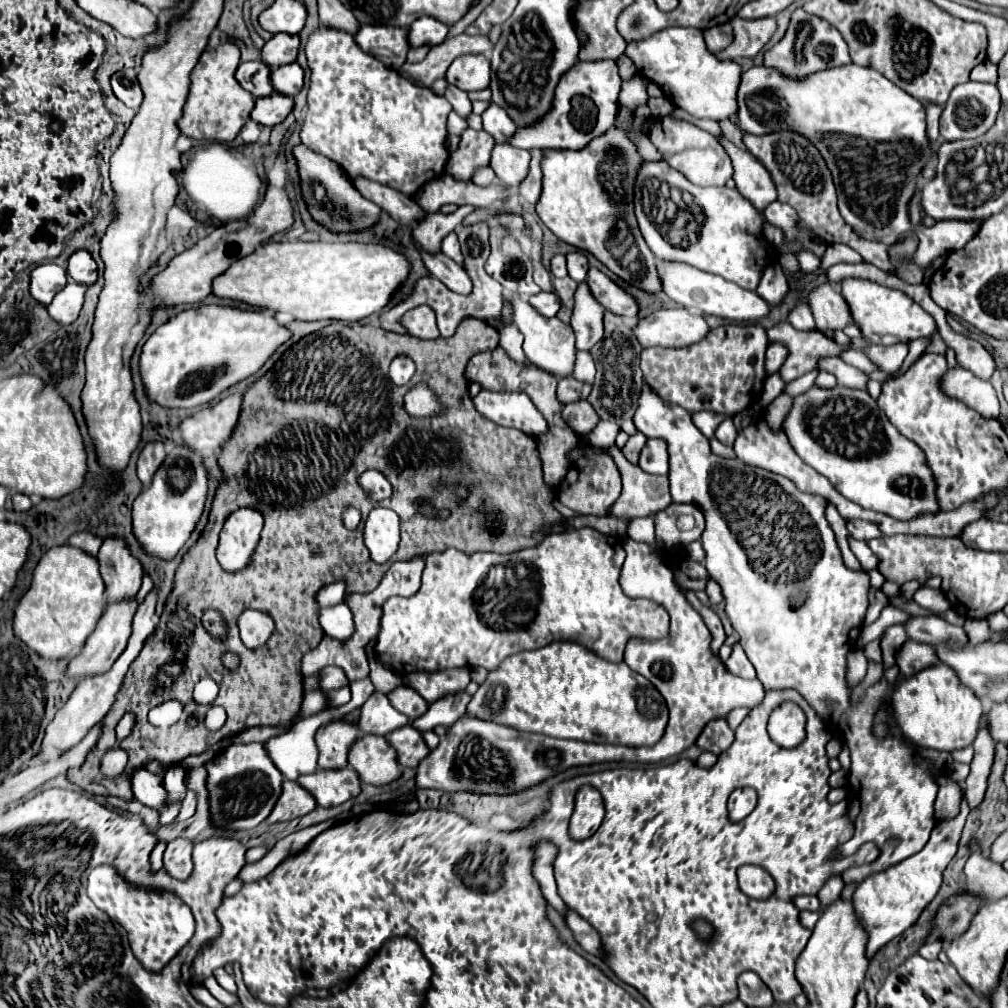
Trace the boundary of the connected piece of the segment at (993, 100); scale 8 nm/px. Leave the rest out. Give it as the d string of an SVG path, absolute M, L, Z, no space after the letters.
M967 82L953 88L943 114L941 114L941 138L947 142L965 140L965 138L979 138L983 136L995 122L999 112L999 90L995 84L985 82Z

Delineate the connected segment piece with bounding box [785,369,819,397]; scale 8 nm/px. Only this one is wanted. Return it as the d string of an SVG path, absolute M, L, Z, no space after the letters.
M816 369L806 373L805 375L803 375L798 379L795 379L787 383L787 386L785 388L785 393L793 397L802 394L803 392L806 392L807 390L809 390L809 388L811 388L814 385L818 373L819 370Z

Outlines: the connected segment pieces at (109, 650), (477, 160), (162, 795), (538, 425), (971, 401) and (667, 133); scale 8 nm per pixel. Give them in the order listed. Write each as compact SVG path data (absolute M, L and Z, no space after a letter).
M137 596L133 598L133 602L113 602L113 606L107 606L105 614L101 616L101 622L97 624L95 632L91 634L91 638L85 642L85 648L81 654L77 654L71 662L69 662L69 676L75 678L87 678L99 672L105 672L113 666L113 662L121 656L121 652L127 646L127 640L131 636L131 622L133 622L133 614L137 612Z
M467 128L467 132L463 132L461 136L457 150L453 150L449 156L447 172L457 180L471 182L475 170L489 166L489 154L493 150L493 144L493 138L485 130L477 132Z
M141 768L133 774L133 794L135 798L157 810L159 812L159 822L167 824L167 822L173 822L177 816L179 816L179 810L181 810L181 802L179 800L173 800L169 802L169 794L163 786L163 778L157 776L157 774L151 774L149 770Z
M481 390L473 398L473 404L481 416L499 426L517 428L527 436L535 434L536 437L548 431L545 419L523 392Z
M957 368L947 370L947 374L941 380L943 390L959 400L965 400L973 410L981 412L985 418L997 418L999 416L999 400L993 392L993 386L985 380L973 378L971 372Z
M671 114L655 118L649 126L649 140L663 154L669 166L673 166L677 172L681 172L689 182L697 186L725 186L725 182L733 176L731 158L719 144L719 140L691 122L677 120Z

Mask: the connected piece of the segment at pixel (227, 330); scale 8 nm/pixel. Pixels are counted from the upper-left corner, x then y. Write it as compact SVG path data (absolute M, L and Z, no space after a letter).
M219 304L183 310L159 326L143 346L139 364L147 396L167 408L207 404L229 386L255 374L289 338L291 330L261 310Z

